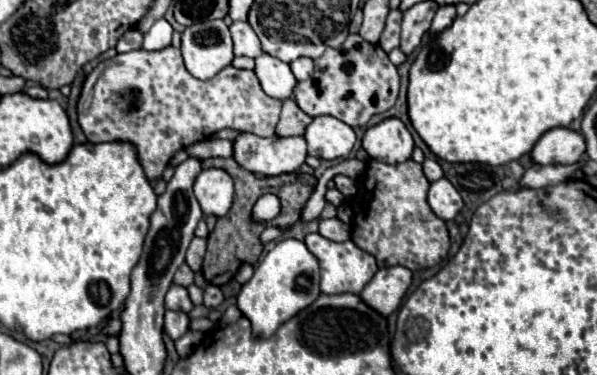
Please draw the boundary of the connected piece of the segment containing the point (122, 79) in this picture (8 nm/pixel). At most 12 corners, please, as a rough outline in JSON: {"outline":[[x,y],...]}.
{"outline":[[174,46],[100,62],[90,142],[134,142],[150,182],[218,130],[274,136],[252,70],[202,82]]}

